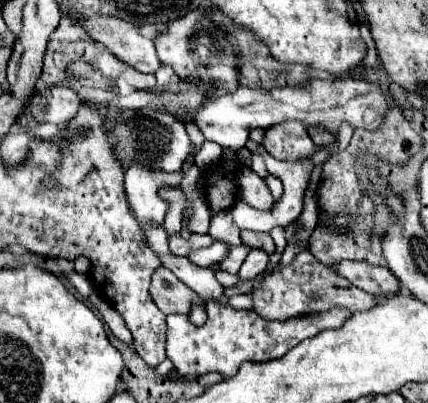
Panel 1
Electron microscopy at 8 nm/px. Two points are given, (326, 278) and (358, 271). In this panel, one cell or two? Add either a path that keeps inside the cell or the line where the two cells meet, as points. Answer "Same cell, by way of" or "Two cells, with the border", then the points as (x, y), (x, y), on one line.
Two cells, with the border (331, 267), (339, 276), (349, 280), (358, 289), (364, 290), (367, 294), (374, 295)

